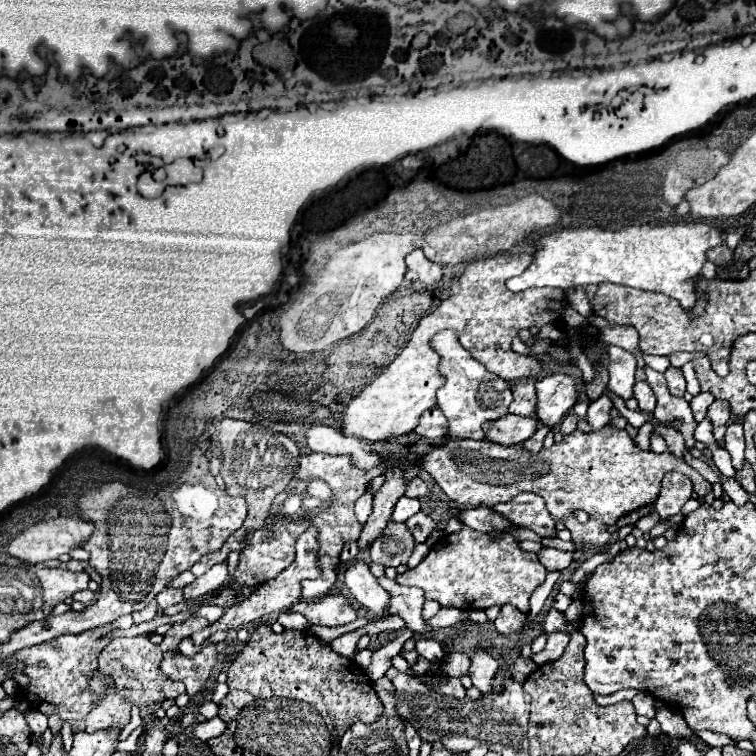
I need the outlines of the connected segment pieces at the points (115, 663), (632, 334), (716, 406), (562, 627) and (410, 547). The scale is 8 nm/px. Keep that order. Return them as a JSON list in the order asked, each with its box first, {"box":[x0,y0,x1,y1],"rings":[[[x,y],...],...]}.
[{"box":[86,635,184,733],"rings":[[[148,635],[140,637],[114,637],[106,649],[98,655],[98,671],[92,677],[90,689],[100,697],[100,703],[94,707],[94,711],[88,713],[86,719],[86,731],[94,733],[100,729],[108,729],[110,725],[126,725],[130,721],[130,707],[138,705],[144,713],[150,713],[160,707],[164,699],[176,699],[180,693],[184,693],[184,683],[168,679],[160,671],[162,655],[160,645],[154,645]]]},{"box":[600,326,638,353],"rings":[[[623,326],[616,327],[616,329],[604,329],[602,333],[600,333],[600,337],[602,337],[602,341],[606,341],[606,343],[612,343],[612,345],[616,345],[616,347],[622,347],[622,349],[626,349],[626,351],[630,351],[630,353],[635,353],[638,348],[638,332],[634,327],[625,328]]]},{"box":[708,401,730,427],"rings":[[[714,401],[714,403],[710,405],[710,409],[708,409],[708,417],[710,417],[710,421],[714,423],[714,427],[726,425],[728,419],[730,419],[730,407],[728,407],[728,403],[724,403],[724,401]]]},{"box":[542,607,580,633],"rings":[[[550,607],[550,609],[548,609],[548,615],[546,615],[544,623],[542,623],[542,631],[544,631],[544,633],[554,633],[554,631],[572,633],[572,631],[576,631],[578,625],[580,625],[578,621],[576,621],[576,623],[566,623],[564,613],[560,613],[558,609]]]},{"box":[370,521,414,567],"rings":[[[390,521],[386,529],[374,539],[370,545],[370,557],[374,563],[380,563],[384,567],[398,567],[406,565],[414,551],[414,537],[408,531],[406,523]]]}]

